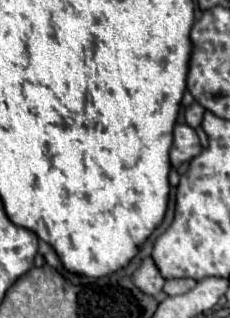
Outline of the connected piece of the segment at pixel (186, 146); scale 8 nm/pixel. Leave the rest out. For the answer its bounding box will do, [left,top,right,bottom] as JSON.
[170,125,202,169]

